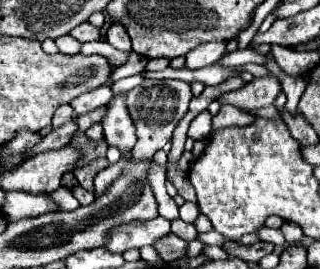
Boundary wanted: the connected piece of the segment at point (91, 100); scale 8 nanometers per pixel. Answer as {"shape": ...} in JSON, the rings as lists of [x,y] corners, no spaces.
{"shape":[[[101,86],[101,88],[95,88],[95,90],[85,92],[85,94],[81,94],[79,98],[75,98],[75,100],[71,102],[71,106],[73,106],[75,114],[81,116],[81,114],[87,114],[87,112],[91,112],[91,110],[97,110],[97,108],[105,106],[105,104],[111,100],[111,96],[113,96],[111,88],[109,88],[109,86]]]}

